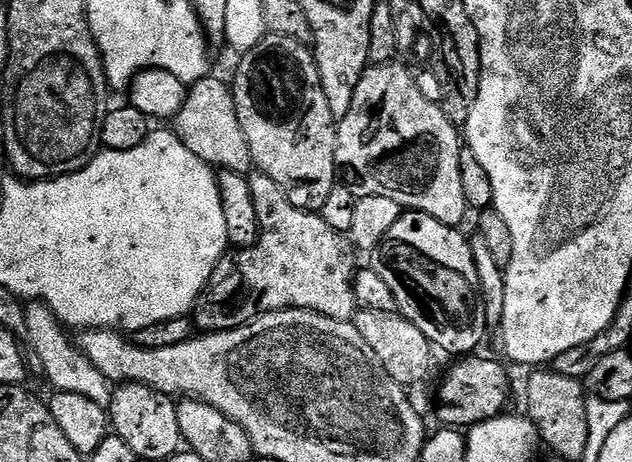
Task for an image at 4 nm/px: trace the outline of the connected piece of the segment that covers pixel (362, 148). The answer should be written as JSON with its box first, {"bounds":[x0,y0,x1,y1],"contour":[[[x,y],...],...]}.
{"bounds":[336,64,470,228],"contour":[[[374,64],[362,74],[358,90],[354,90],[354,103],[350,114],[338,122],[336,130],[336,166],[343,183],[356,197],[377,196],[394,198],[401,209],[430,214],[451,228],[463,225],[464,215],[470,212],[466,194],[462,194],[460,150],[462,136],[457,125],[450,122],[443,107],[436,104],[416,85],[416,80],[400,65]]]}

